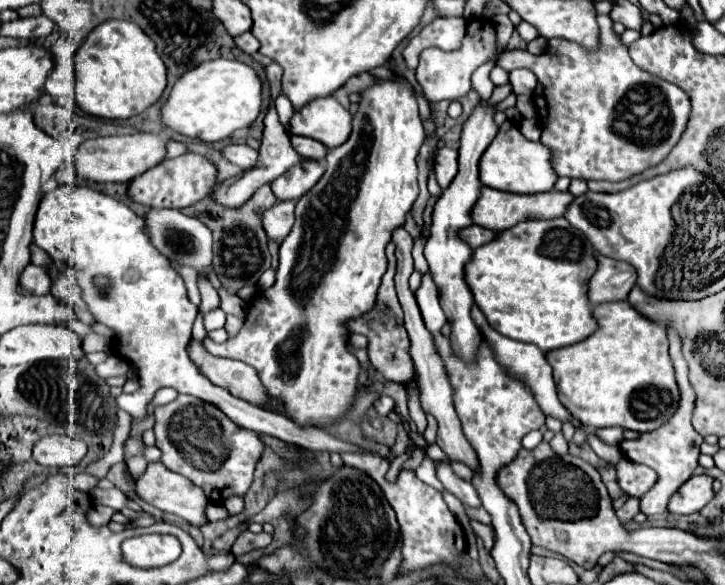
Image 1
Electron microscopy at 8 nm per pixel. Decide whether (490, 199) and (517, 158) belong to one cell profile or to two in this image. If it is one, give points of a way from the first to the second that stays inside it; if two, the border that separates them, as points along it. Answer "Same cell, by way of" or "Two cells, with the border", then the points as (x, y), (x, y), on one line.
Two cells, with the border (484, 186), (494, 188), (495, 190), (502, 190), (505, 192), (515, 194), (538, 194), (541, 192), (549, 192), (549, 190), (554, 190)

